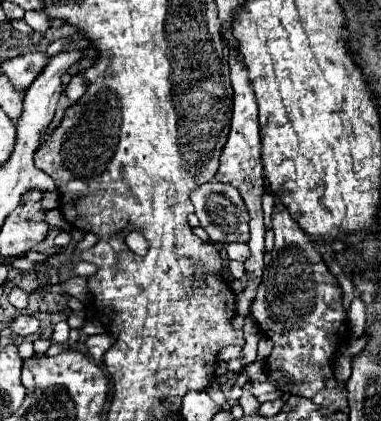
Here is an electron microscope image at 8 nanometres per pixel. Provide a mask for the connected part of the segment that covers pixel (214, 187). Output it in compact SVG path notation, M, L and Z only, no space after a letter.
M203 183L199 189L191 193L191 201L195 205L195 215L199 217L199 225L207 231L209 241L213 243L247 243L249 237L249 213L239 197L239 191L227 183Z

